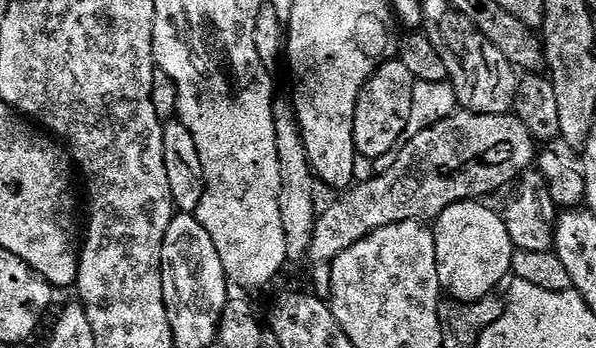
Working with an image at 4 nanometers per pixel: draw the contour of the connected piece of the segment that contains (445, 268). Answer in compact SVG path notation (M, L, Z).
M481 200L456 202L437 215L435 233L437 235L437 267L439 268L441 285L449 290L454 299L463 302L475 302L494 293L501 281L510 277L513 269L515 247L508 232L508 224L504 217L500 218L495 211Z

